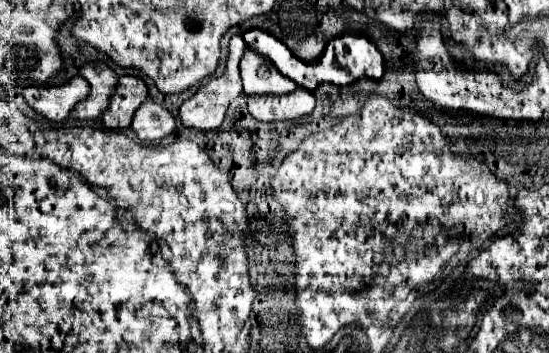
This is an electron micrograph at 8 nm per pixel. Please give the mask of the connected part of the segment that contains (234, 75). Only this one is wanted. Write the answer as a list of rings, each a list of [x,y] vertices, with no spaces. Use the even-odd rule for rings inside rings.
[[[235,35],[235,37],[231,39],[231,43],[229,43],[227,75],[223,75],[223,77],[219,77],[219,79],[213,79],[213,81],[209,81],[207,85],[199,87],[197,93],[181,105],[179,117],[181,117],[181,123],[183,123],[185,127],[195,127],[195,129],[203,129],[203,131],[219,129],[219,125],[223,123],[223,117],[225,117],[225,111],[227,111],[229,103],[243,93],[243,83],[241,83],[241,75],[239,75],[239,61],[241,61],[245,49],[247,49],[247,45],[243,43],[243,37],[241,37],[241,35]]]

